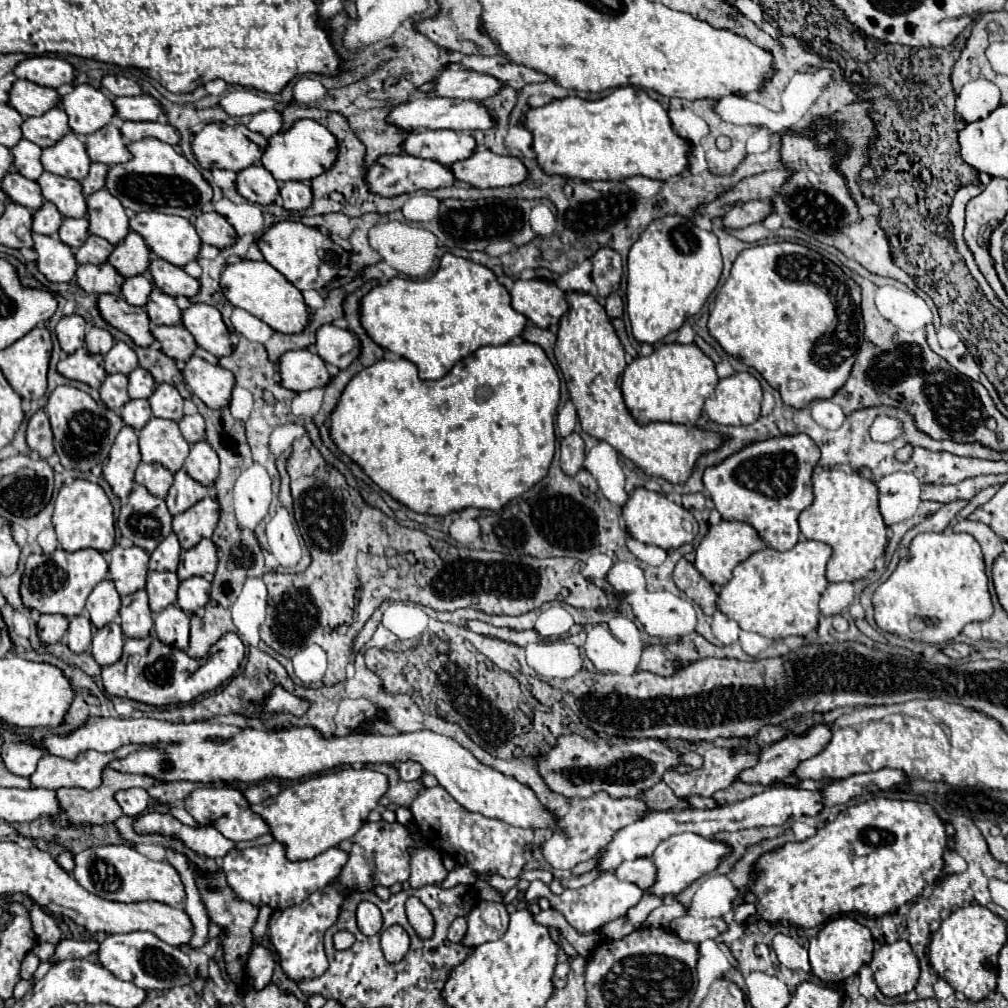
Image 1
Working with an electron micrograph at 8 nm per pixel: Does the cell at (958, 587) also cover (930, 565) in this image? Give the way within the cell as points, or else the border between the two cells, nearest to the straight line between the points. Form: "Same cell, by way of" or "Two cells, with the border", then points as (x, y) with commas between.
Same cell, by way of (933, 581)

